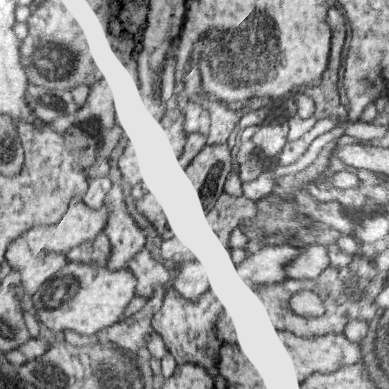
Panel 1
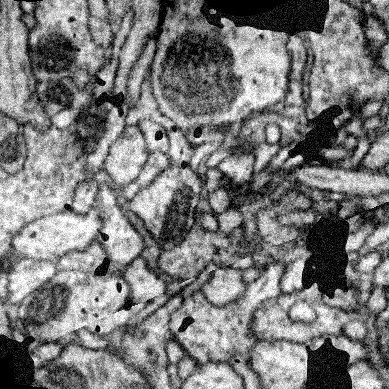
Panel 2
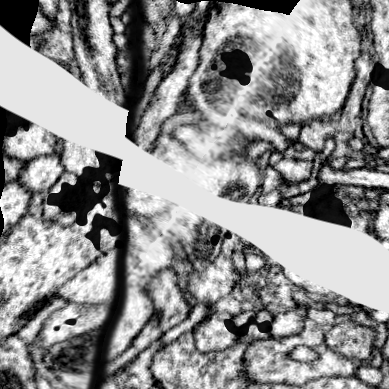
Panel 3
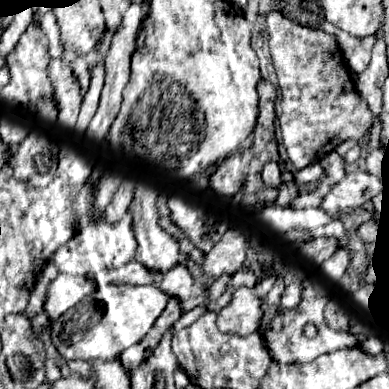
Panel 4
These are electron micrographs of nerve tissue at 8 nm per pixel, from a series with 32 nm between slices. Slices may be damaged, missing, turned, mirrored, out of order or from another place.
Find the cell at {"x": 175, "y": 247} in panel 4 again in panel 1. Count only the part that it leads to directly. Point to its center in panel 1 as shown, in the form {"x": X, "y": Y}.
{"x": 127, "y": 237}

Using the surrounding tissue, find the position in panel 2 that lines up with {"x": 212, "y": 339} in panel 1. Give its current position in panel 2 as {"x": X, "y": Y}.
{"x": 239, "y": 338}

